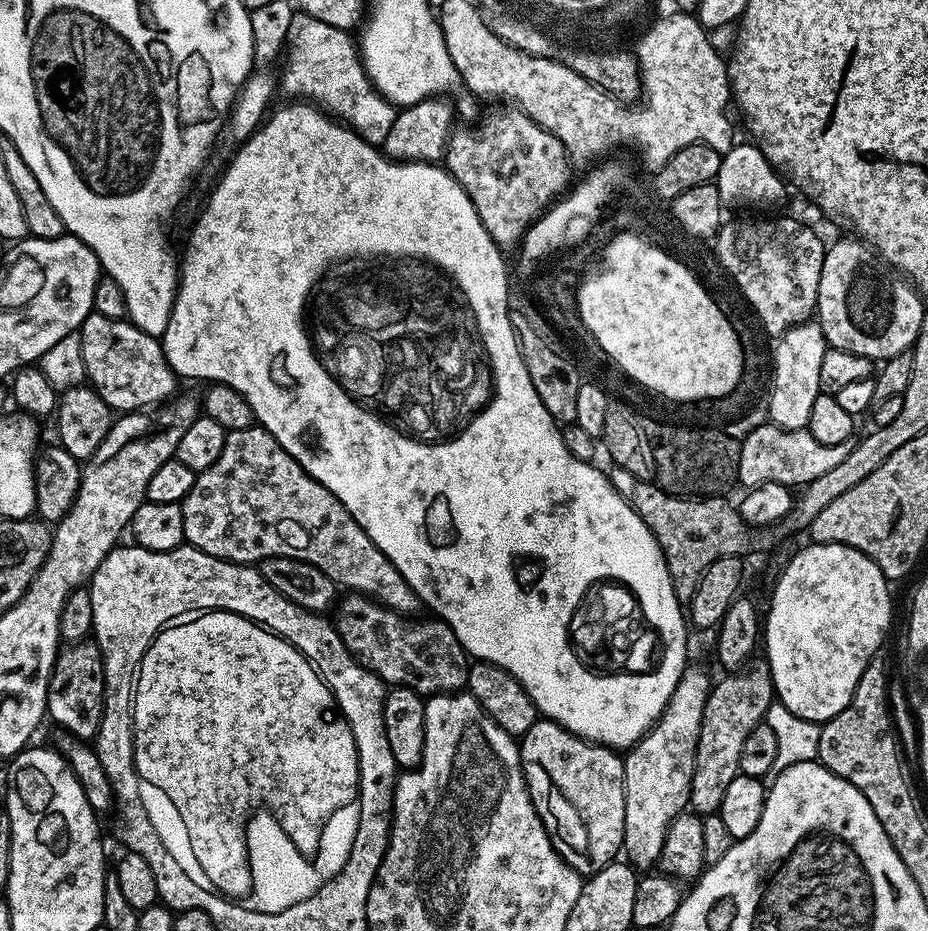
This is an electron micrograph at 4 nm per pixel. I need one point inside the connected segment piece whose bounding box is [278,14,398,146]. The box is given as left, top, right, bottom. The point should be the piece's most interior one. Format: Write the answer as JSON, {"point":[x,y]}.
{"point":[323,66]}

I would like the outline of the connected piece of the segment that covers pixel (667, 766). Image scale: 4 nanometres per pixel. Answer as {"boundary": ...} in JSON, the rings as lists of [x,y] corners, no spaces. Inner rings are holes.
{"boundary":[[[689,662],[684,665],[684,673],[682,678],[678,682],[678,686],[674,690],[674,694],[670,698],[670,702],[664,707],[664,714],[659,720],[653,724],[652,728],[638,741],[633,744],[631,748],[627,749],[626,755],[623,757],[624,762],[624,843],[622,845],[623,851],[628,851],[627,859],[631,861],[633,865],[646,868],[644,870],[651,869],[653,865],[657,863],[662,854],[662,842],[666,840],[666,830],[670,826],[670,822],[677,814],[685,811],[689,807],[690,801],[688,795],[690,794],[690,786],[692,785],[692,779],[694,778],[694,758],[696,757],[696,751],[698,750],[698,734],[700,733],[700,723],[702,722],[702,710],[706,710],[706,698],[709,692],[712,690],[714,680],[713,677],[708,677],[708,668],[704,664],[695,664],[695,662]]]}

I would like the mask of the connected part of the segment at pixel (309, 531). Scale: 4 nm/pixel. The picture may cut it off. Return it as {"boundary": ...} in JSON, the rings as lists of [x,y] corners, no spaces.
{"boundary":[[[253,426],[246,430],[229,431],[222,454],[218,454],[218,462],[196,474],[194,486],[190,494],[186,494],[180,509],[185,541],[214,558],[249,566],[259,565],[261,560],[275,556],[298,558],[318,566],[339,587],[369,595],[397,612],[414,614],[421,609],[414,589],[362,530],[343,502],[306,474],[306,470],[302,470],[302,466],[298,466],[298,462],[294,462],[294,458],[286,454],[286,450],[282,450],[282,446],[278,446],[276,439],[264,428]]]}

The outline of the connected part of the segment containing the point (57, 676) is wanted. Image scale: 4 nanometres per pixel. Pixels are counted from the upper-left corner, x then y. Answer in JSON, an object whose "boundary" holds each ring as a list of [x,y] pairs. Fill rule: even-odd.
{"boundary":[[[89,638],[61,647],[56,654],[54,662],[54,670],[50,678],[50,686],[48,687],[48,710],[46,713],[49,721],[60,727],[69,736],[75,736],[76,739],[85,742],[95,741],[100,723],[102,722],[102,714],[104,713],[104,656],[100,653],[100,647],[96,645],[95,639]]]}

